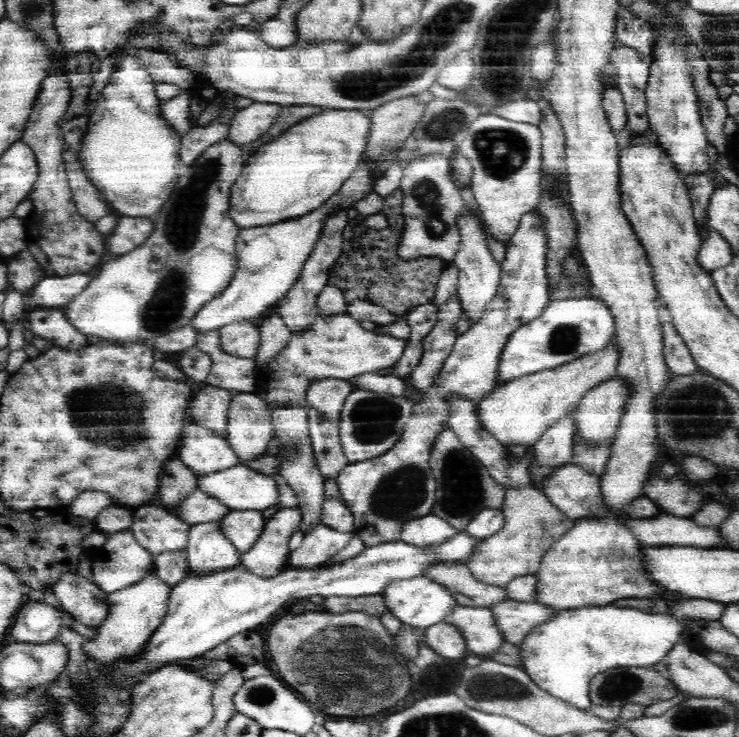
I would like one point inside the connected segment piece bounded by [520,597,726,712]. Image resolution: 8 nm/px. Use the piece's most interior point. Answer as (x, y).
(563, 655)

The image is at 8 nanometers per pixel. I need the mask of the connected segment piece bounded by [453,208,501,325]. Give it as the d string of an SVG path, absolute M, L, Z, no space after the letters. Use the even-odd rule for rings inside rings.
M468 208L459 216L458 227L459 233L462 234L462 243L458 253L456 253L453 261L457 266L458 286L457 296L458 301L462 303L462 313L468 317L470 324L474 325L482 319L483 312L495 298L501 281L501 266L496 262L488 250L486 243L486 235L483 232L482 223L472 212L469 213Z

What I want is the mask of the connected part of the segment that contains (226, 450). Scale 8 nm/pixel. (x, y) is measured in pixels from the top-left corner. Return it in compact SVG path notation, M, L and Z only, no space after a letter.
M188 420L181 442L179 457L197 476L238 465L238 456L226 435L214 434L209 427Z

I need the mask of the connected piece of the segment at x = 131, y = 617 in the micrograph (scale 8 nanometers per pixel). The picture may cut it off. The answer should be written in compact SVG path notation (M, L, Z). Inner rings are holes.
M156 570L133 585L112 592L109 598L109 610L102 624L97 627L97 635L93 639L85 638L84 651L99 665L104 672L112 672L122 662L138 662L138 658L146 652L145 648L152 641L152 636L162 624L169 607L171 586L157 575Z

